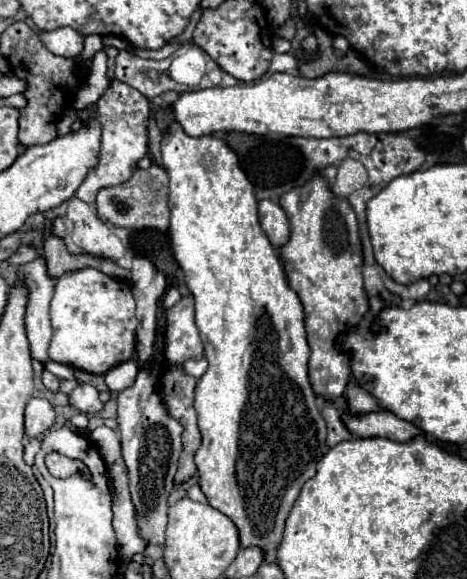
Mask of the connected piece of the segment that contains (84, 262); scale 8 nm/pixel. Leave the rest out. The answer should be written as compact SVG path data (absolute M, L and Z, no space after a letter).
M56 236L46 238L44 258L46 258L46 268L48 268L50 278L60 278L66 272L76 272L82 268L96 268L96 270L112 276L112 278L124 278L126 280L126 276L128 276L128 270L118 268L110 260L102 260L96 256L72 256L72 254L68 254L64 242Z

